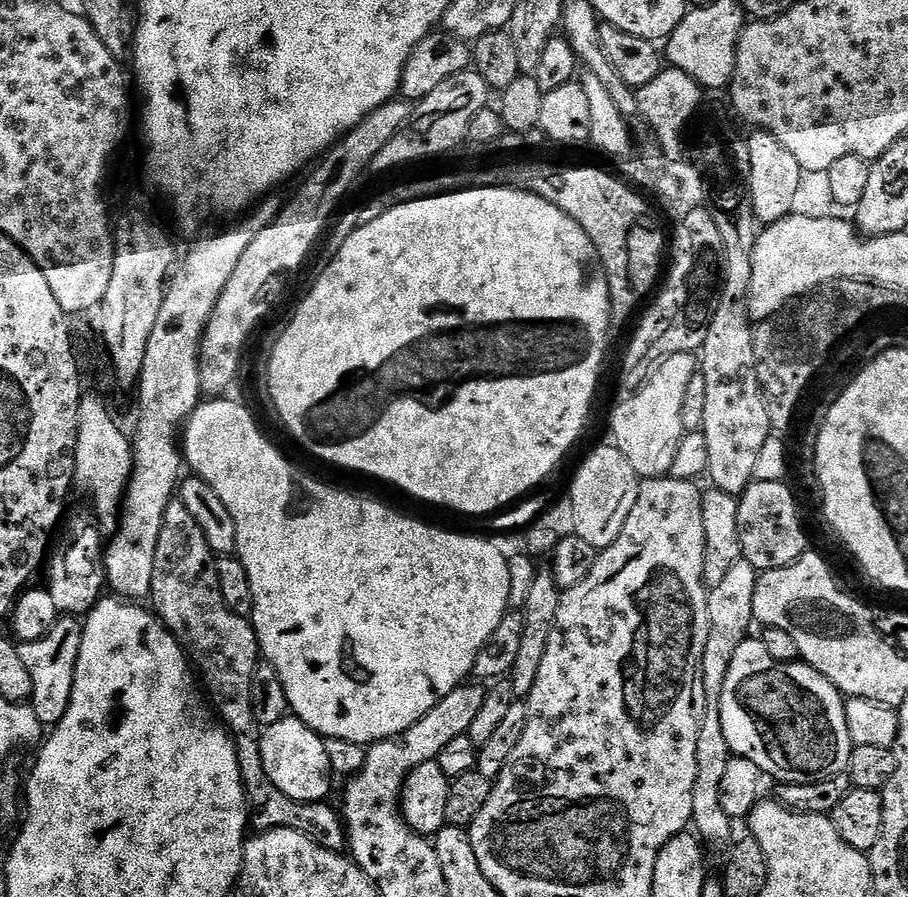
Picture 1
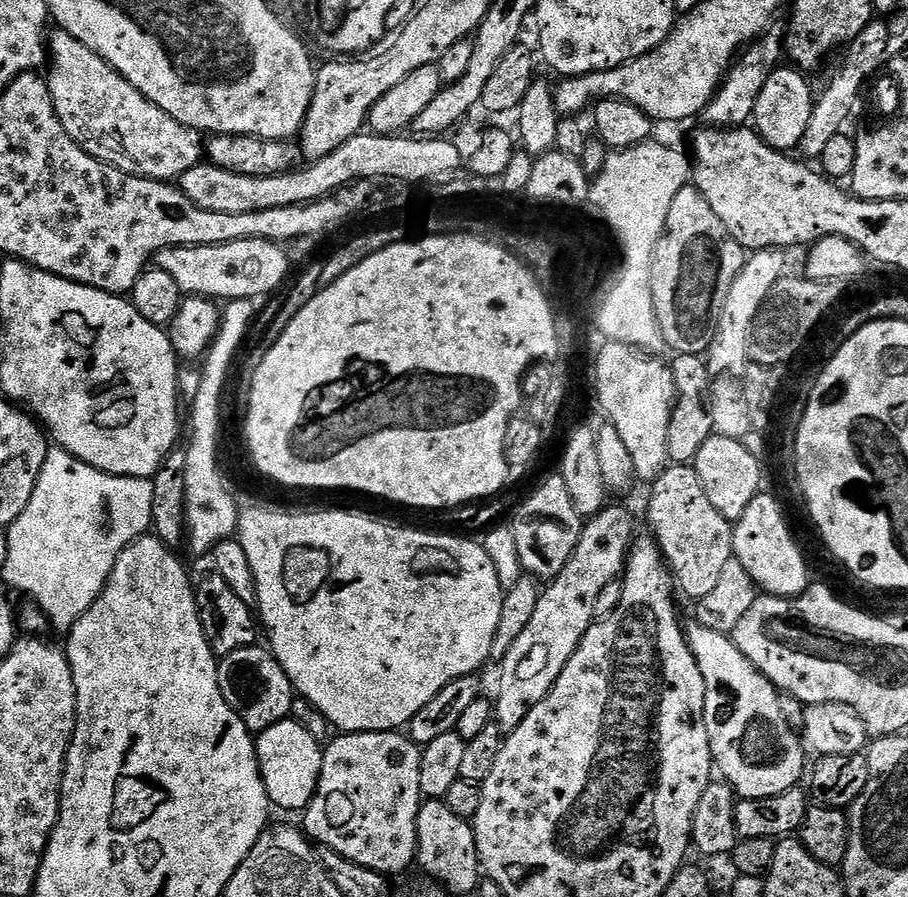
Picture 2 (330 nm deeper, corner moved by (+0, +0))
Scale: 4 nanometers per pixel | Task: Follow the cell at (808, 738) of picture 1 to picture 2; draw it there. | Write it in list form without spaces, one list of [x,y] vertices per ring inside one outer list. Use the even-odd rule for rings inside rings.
[[[692,622],[687,625],[688,645],[698,662],[698,670],[702,670],[702,678],[706,682],[706,702],[704,703],[704,721],[706,734],[710,738],[710,750],[715,767],[725,781],[731,784],[737,797],[770,798],[774,794],[782,794],[786,790],[797,787],[801,783],[800,775],[805,775],[805,745],[799,731],[786,724],[781,711],[779,698],[781,693],[761,672],[753,666],[736,646],[731,635],[712,632],[706,626]]]

